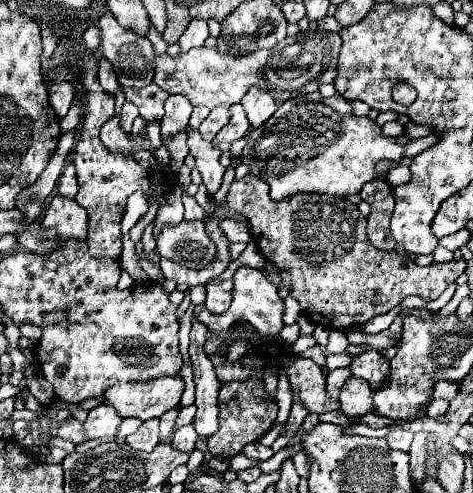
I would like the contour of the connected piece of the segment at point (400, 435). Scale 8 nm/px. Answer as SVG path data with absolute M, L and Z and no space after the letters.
M391 425L389 433L385 435L387 443L391 449L399 449L399 451L409 451L411 447L411 441L413 441L413 433L411 431L405 431L403 427L399 425Z

